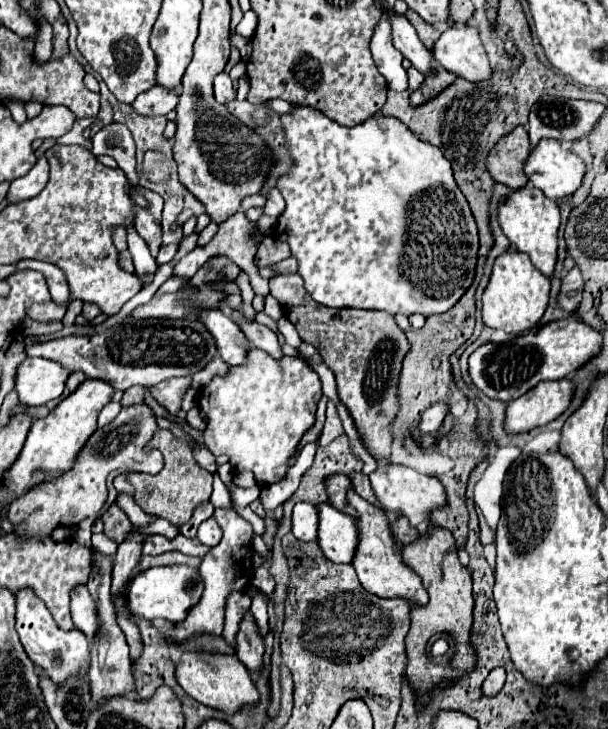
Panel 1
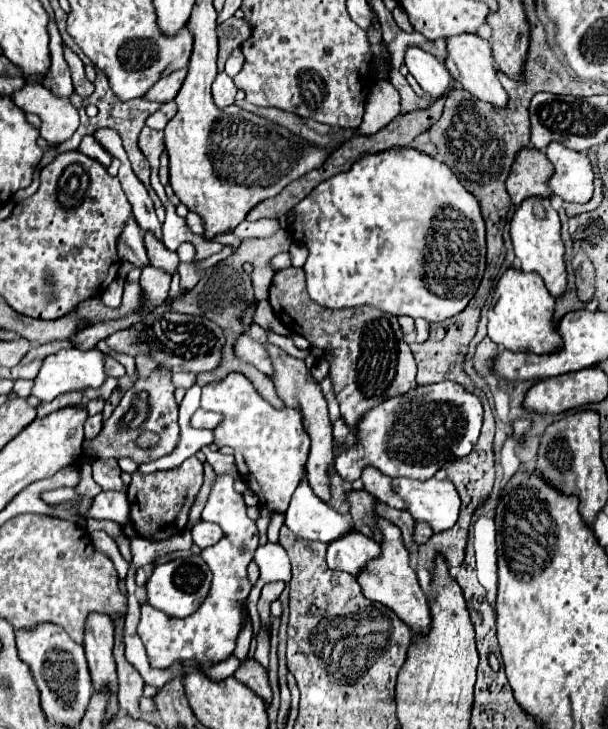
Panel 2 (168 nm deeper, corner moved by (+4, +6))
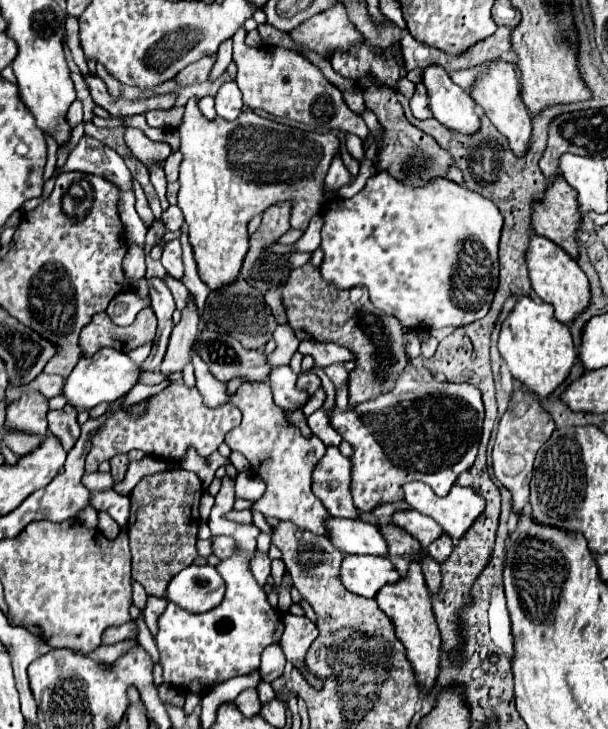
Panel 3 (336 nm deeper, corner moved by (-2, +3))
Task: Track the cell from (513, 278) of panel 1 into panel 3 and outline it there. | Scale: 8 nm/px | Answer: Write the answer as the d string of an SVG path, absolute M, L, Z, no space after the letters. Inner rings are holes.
M524 296L516 302L514 312L502 324L498 348L514 380L522 382L542 400L548 398L568 378L576 362L576 348L570 330L554 318L550 304L540 304L534 300L534 296Z

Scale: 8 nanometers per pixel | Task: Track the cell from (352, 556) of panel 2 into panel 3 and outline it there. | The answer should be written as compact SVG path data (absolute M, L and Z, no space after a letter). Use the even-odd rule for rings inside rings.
M344 556L340 576L348 592L364 598L374 598L382 586L400 578L394 564L382 556Z

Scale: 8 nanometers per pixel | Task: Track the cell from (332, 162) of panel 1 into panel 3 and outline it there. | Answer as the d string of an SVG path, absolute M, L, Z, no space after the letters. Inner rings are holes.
M378 172L354 198L332 200L326 204L320 244L324 262L320 272L324 280L342 290L364 286L372 304L398 318L406 328L458 328L484 318L492 308L494 292L498 288L500 230L500 210L484 196L478 196L460 184L438 178L432 180L428 188L410 188L402 186L402 182L394 180L388 172Z

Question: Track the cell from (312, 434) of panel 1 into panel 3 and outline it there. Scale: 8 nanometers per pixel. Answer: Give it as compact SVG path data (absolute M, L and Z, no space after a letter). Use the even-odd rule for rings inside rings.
M304 340L298 348L298 352L302 356L312 356L314 362L316 362L316 368L326 368L328 364L334 364L334 362L348 362L348 360L354 360L354 352L344 348L344 346L338 346L338 344L324 344L324 342L310 342L310 340Z

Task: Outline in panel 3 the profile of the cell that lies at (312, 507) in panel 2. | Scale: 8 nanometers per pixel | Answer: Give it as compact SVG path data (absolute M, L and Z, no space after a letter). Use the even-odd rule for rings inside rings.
M328 518L330 540L346 554L374 554L388 556L388 544L380 526L364 520L338 520Z

